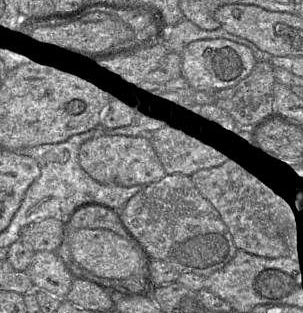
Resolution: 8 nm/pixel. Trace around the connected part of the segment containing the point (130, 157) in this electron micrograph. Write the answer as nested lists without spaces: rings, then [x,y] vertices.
[[[101,135],[85,141],[78,150],[80,167],[95,181],[124,187],[147,185],[162,179],[166,172],[151,143],[145,137]]]

